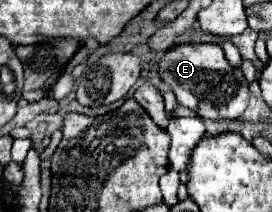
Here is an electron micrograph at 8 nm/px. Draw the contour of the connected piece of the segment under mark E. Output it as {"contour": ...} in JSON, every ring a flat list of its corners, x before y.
{"contour":[[184,42,170,48,160,64,158,74,162,82,174,92,180,106,194,110,200,118,232,120,248,106,248,82,240,68,232,68,224,58,224,50,216,42]]}

